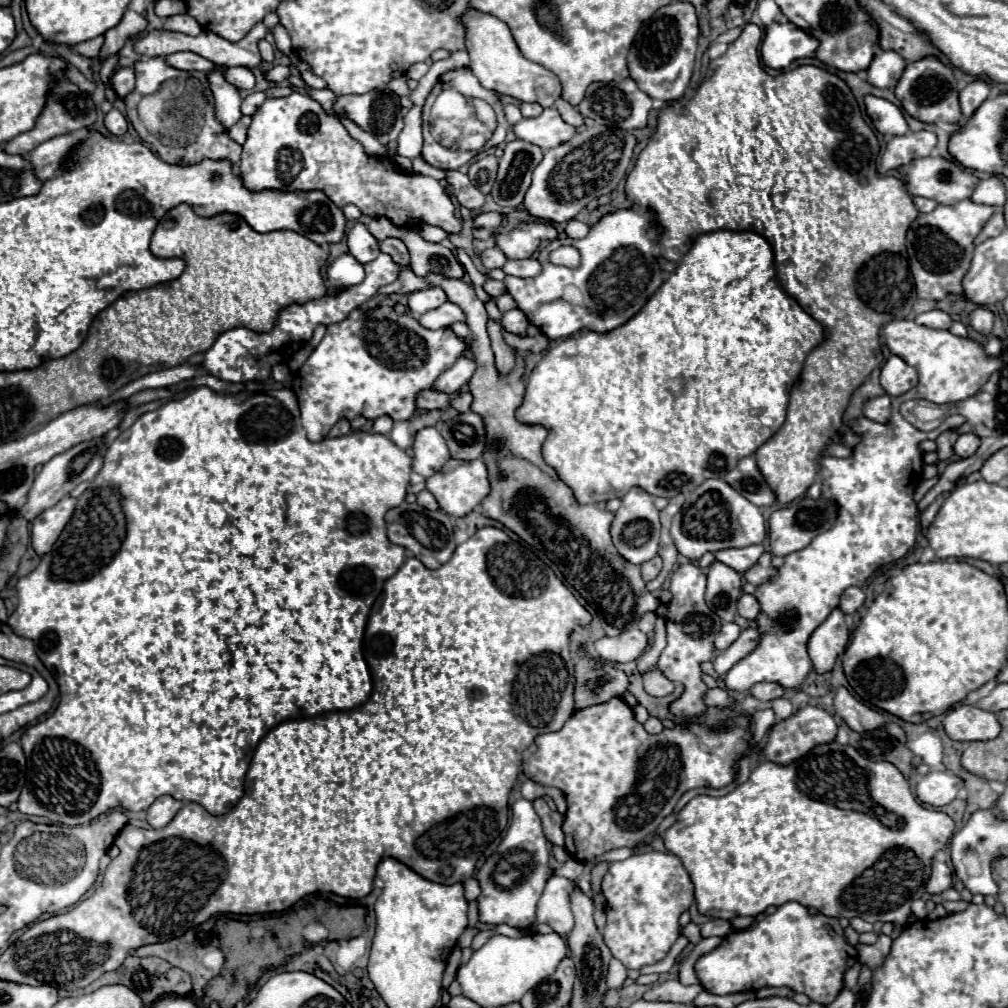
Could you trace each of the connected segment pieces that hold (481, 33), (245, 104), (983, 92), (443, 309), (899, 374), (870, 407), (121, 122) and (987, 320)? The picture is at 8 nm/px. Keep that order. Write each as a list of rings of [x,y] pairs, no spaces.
[[[470,9],[464,15],[464,27],[466,27],[466,51],[470,55],[470,69],[486,89],[496,91],[500,95],[510,95],[524,103],[540,103],[542,107],[554,105],[554,101],[560,97],[562,91],[560,79],[552,71],[544,69],[538,63],[528,61],[520,53],[504,21],[500,21],[494,15]]]
[[[258,91],[246,95],[244,101],[242,101],[242,113],[244,113],[244,115],[254,115],[256,109],[264,103],[264,99],[266,99],[266,95],[264,95],[264,93],[258,93]]]
[[[976,79],[972,83],[968,83],[962,91],[960,91],[960,107],[962,107],[962,115],[968,119],[974,109],[988,97],[990,93],[990,87],[986,81],[982,79]]]
[[[446,301],[438,309],[434,309],[432,313],[420,315],[418,321],[426,329],[440,329],[440,327],[450,327],[456,321],[466,321],[466,315],[464,315],[464,311],[458,305]]]
[[[892,355],[880,373],[880,385],[884,387],[884,391],[890,397],[898,397],[902,393],[906,393],[908,389],[912,389],[918,383],[918,373],[914,367],[910,367],[908,363],[904,363],[900,357]]]
[[[882,395],[882,397],[876,397],[876,399],[870,399],[864,403],[864,417],[876,421],[876,423],[888,423],[890,421],[890,405],[892,405],[892,399],[888,395]]]
[[[112,107],[112,109],[106,113],[104,123],[106,123],[106,129],[108,129],[112,135],[116,135],[116,137],[124,135],[126,129],[128,129],[128,121],[126,121],[126,117],[124,117],[116,107]]]
[[[976,309],[970,315],[970,325],[984,337],[988,337],[992,333],[992,323],[994,323],[994,313],[990,313],[986,309]]]

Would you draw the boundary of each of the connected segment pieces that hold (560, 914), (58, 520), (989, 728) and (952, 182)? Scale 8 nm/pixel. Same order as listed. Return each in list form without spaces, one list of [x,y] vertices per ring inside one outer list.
[[[552,875],[538,901],[536,921],[548,923],[558,935],[568,935],[574,929],[574,915],[570,909],[570,897],[574,891],[591,895],[591,884],[586,879],[566,879]]]
[[[66,495],[52,509],[46,509],[32,521],[32,547],[40,557],[52,549],[64,525],[72,517],[74,507],[76,507],[76,499]]]
[[[958,705],[944,717],[944,729],[954,741],[988,741],[1000,735],[998,717],[974,705]]]
[[[924,157],[908,165],[906,185],[910,195],[934,199],[940,205],[954,205],[972,195],[978,177],[954,161],[942,157]]]

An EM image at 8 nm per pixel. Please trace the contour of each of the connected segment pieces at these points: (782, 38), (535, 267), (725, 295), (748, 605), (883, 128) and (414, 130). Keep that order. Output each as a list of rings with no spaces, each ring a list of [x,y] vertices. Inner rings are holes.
[[[772,23],[762,41],[762,61],[770,69],[786,69],[792,61],[816,51],[818,41],[792,23]]]
[[[520,259],[520,261],[508,261],[502,269],[506,275],[514,275],[514,277],[536,277],[542,273],[542,265],[534,259]]]
[[[752,231],[704,233],[694,241],[692,249],[678,263],[678,269],[654,293],[652,301],[648,301],[648,305],[644,305],[644,309],[632,321],[628,321],[628,325],[622,325],[620,329],[614,329],[612,333],[606,335],[586,331],[578,337],[564,339],[554,349],[550,349],[536,365],[536,369],[530,373],[524,401],[522,407],[516,411],[516,417],[522,423],[540,423],[550,431],[542,447],[544,461],[556,469],[558,477],[574,491],[580,503],[602,503],[610,499],[622,499],[624,493],[628,493],[628,489],[632,487],[640,487],[654,497],[672,499],[678,493],[686,495],[694,491],[698,485],[704,483],[704,479],[710,477],[720,479],[720,473],[724,477],[728,471],[732,471],[738,465],[740,459],[750,457],[760,445],[764,445],[764,441],[768,441],[768,437],[772,437],[784,425],[790,387],[798,379],[808,353],[816,345],[820,345],[822,337],[824,337],[822,325],[816,323],[798,305],[798,301],[792,295],[788,295],[778,283],[772,247],[762,235]]]
[[[744,593],[738,601],[738,613],[744,617],[744,619],[756,619],[758,613],[760,613],[760,603],[754,595],[748,595]]]
[[[866,95],[864,97],[866,113],[872,119],[874,127],[882,135],[906,135],[908,133],[908,123],[903,111],[900,111],[894,103]]]
[[[414,105],[404,117],[404,129],[398,139],[398,155],[414,159],[422,151],[422,107]]]

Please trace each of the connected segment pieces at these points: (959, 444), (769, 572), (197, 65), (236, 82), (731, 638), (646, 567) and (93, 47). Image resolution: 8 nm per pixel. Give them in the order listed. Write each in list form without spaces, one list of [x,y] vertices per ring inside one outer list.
[[[964,433],[954,443],[954,453],[958,457],[970,457],[978,449],[978,445],[980,445],[980,439],[974,433]]]
[[[764,553],[764,557],[760,557],[760,565],[754,565],[752,569],[748,569],[748,573],[744,573],[746,581],[752,583],[752,585],[762,585],[762,583],[768,583],[768,581],[776,579],[778,569],[772,567],[770,559],[772,559],[772,555]]]
[[[172,53],[172,55],[166,55],[164,61],[170,67],[182,69],[182,71],[212,71],[214,69],[212,61],[208,61],[196,53]]]
[[[228,67],[224,69],[224,77],[236,89],[254,89],[254,73],[246,67]]]
[[[726,623],[722,629],[720,629],[720,633],[718,633],[718,637],[716,637],[716,649],[718,651],[724,651],[724,649],[728,649],[734,641],[736,641],[736,637],[740,635],[740,627],[736,625],[736,623]]]
[[[654,557],[652,561],[644,563],[644,565],[642,565],[644,579],[646,579],[646,581],[652,581],[652,579],[656,579],[656,577],[658,577],[658,573],[660,573],[660,569],[662,569],[662,559],[660,559],[660,557]]]
[[[101,35],[96,37],[96,39],[90,39],[90,41],[84,41],[84,43],[76,45],[74,49],[76,49],[80,55],[84,55],[84,57],[90,57],[90,59],[94,59],[94,57],[98,57],[103,43],[104,35]]]

